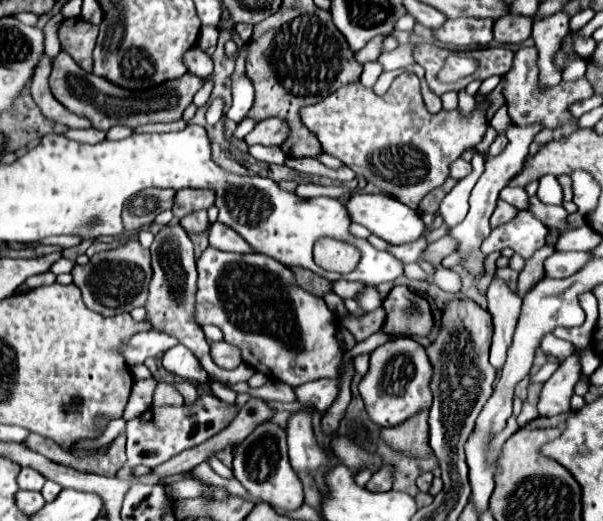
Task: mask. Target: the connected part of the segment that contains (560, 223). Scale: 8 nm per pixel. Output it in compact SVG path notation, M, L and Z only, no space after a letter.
M531 196L529 204L529 212L535 214L541 222L545 222L548 228L557 228L561 233L568 230L567 211L563 206L547 206L537 196Z

